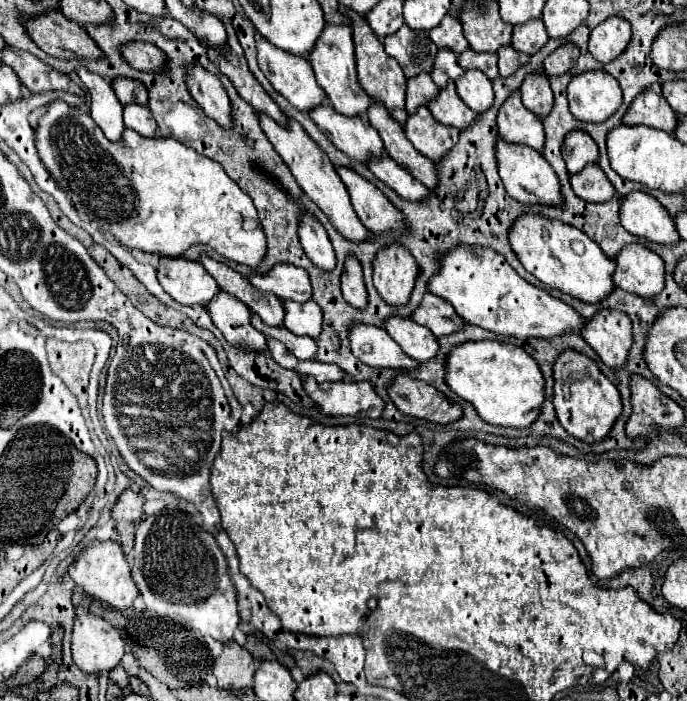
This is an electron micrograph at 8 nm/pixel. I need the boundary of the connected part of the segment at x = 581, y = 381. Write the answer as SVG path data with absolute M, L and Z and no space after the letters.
M564 350L560 354L560 360L556 360L554 408L556 408L556 416L562 428L570 436L588 444L606 440L612 426L622 416L622 400L614 384L598 370L594 360L572 350Z

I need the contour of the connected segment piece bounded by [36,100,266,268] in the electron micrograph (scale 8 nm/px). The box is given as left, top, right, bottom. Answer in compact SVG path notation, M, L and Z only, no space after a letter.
M62 100L46 106L46 116L40 118L36 130L36 148L46 170L52 174L56 184L64 188L76 210L90 210L90 218L104 230L110 232L118 244L148 254L166 258L180 258L190 246L206 244L218 254L238 264L258 268L266 256L266 234L260 226L252 198L228 178L224 168L198 154L196 150L180 144L172 138L144 138L130 128L124 132L120 144L110 142L100 126L80 108L70 108Z

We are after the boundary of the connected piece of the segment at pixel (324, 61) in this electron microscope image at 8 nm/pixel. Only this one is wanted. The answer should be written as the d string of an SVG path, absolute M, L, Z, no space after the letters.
M326 26L316 42L316 48L308 56L310 66L314 68L318 84L328 94L334 110L344 116L362 116L366 114L370 100L368 94L362 92L356 80L356 60L354 60L354 44L352 44L352 30L348 26Z

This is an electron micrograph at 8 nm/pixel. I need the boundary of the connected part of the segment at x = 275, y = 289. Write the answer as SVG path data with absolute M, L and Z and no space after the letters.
M276 264L268 274L252 276L250 282L262 292L276 294L280 300L294 302L312 300L312 284L308 272L292 264Z

